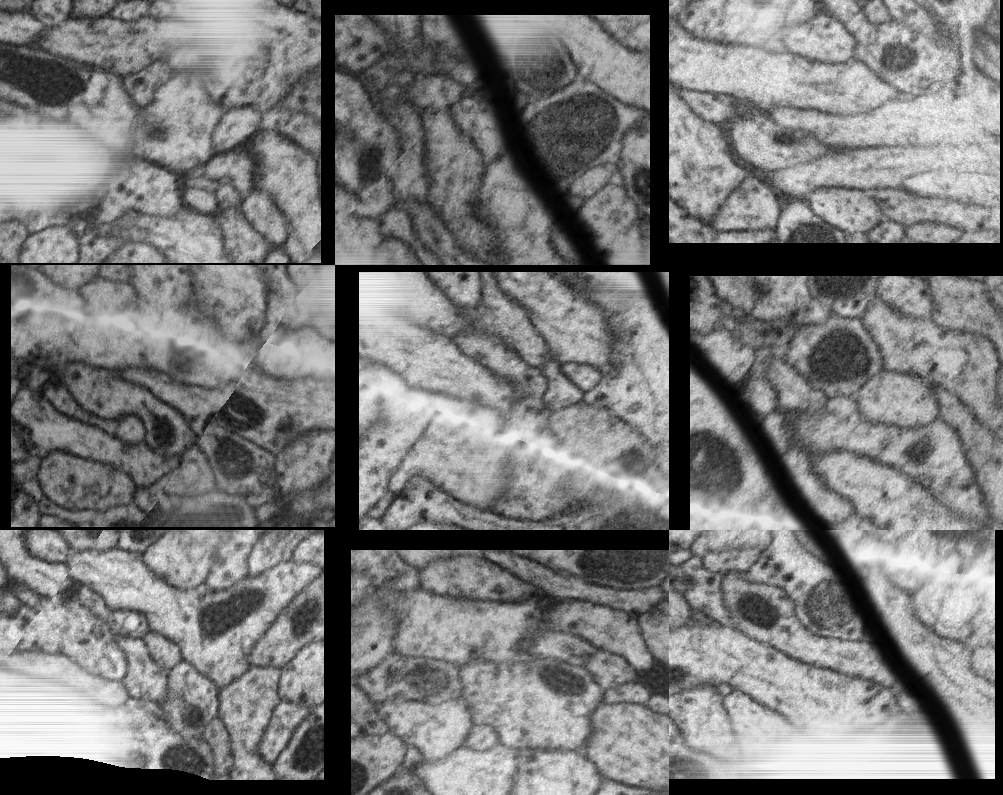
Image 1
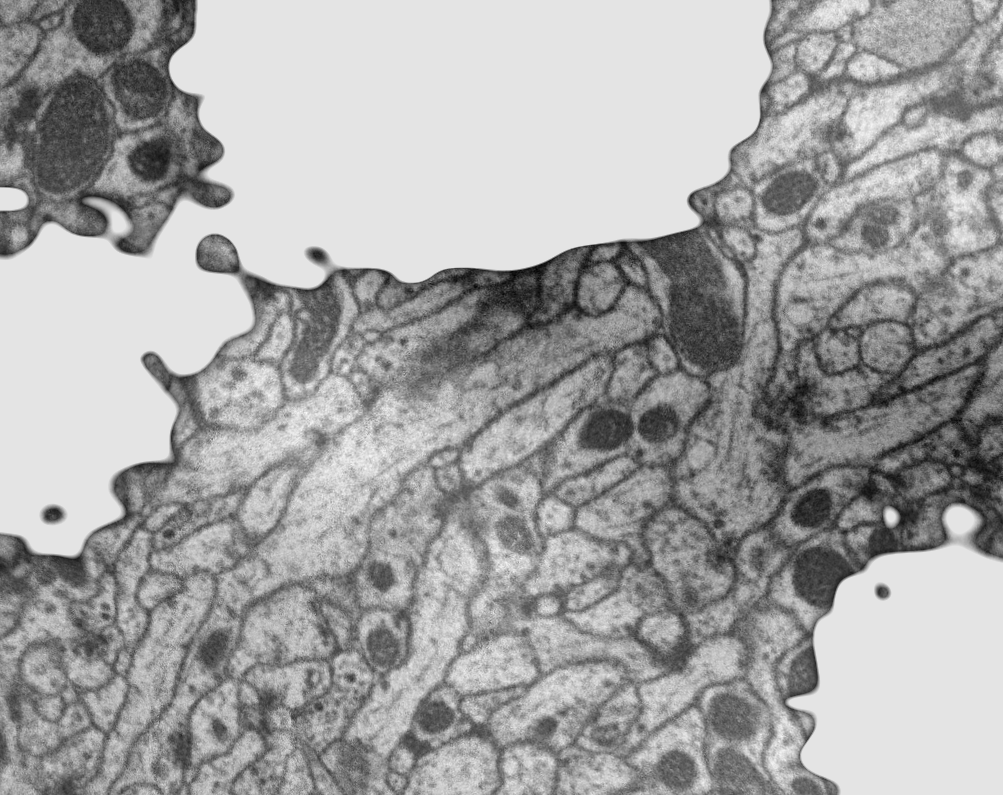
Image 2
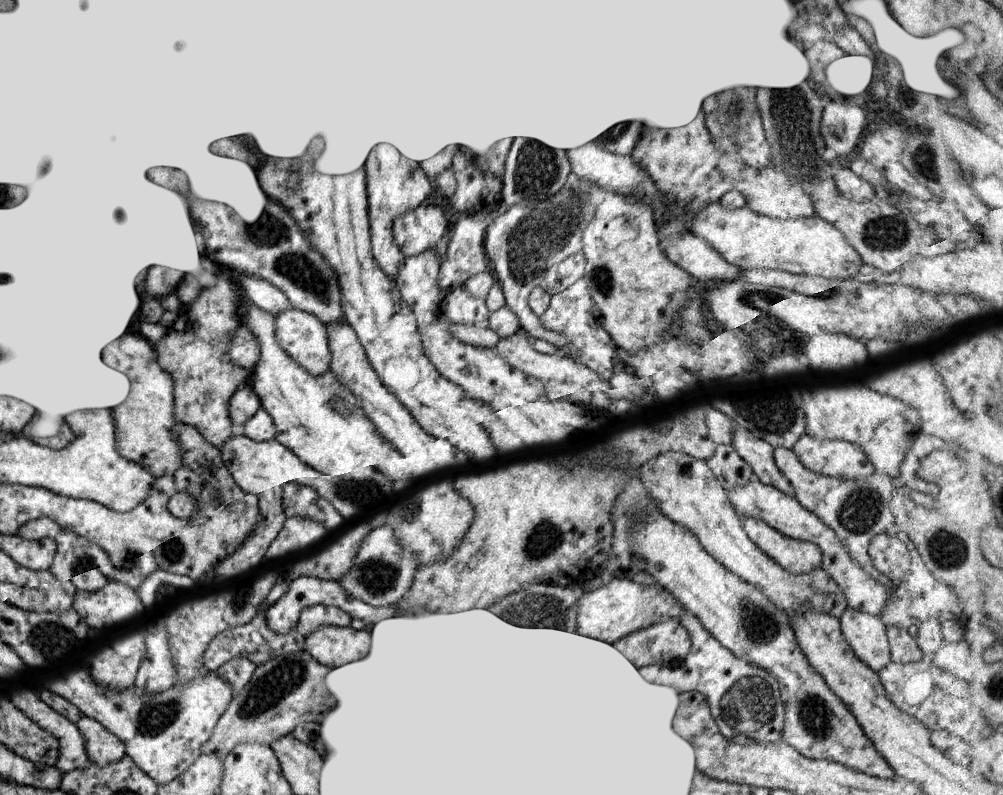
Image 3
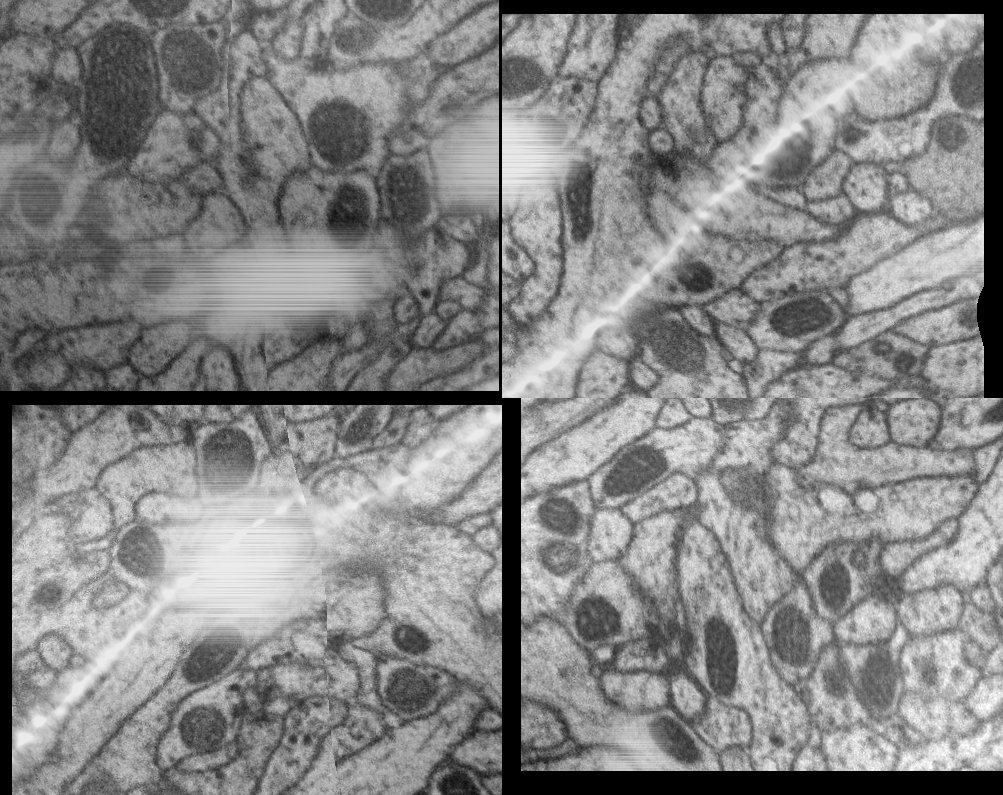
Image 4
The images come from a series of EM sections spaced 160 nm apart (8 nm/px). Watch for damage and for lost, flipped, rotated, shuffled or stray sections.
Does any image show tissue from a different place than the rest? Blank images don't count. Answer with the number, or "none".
none

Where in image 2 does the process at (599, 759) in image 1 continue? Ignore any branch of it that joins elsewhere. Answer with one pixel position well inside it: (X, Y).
(452, 784)

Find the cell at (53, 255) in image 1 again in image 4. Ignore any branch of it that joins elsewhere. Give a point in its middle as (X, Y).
(913, 421)

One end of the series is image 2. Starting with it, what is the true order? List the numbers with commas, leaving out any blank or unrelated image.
2, 4, 3, 1

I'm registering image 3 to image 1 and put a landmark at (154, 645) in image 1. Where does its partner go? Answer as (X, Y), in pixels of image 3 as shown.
(96, 729)

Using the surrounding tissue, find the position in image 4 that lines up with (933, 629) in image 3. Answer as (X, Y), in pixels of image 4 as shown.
(52, 656)

